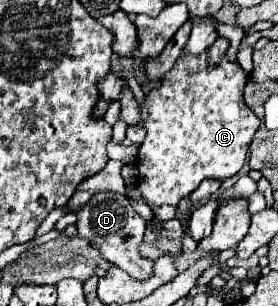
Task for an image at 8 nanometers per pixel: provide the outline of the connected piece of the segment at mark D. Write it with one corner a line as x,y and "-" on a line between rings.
96,193
90,203
86,207
82,207
78,213
78,233
92,241
104,259
112,261
114,265
118,265
120,269
124,269
132,279
138,279
138,281
146,281
148,277
154,275
154,269
152,269
152,261
148,259
142,259
138,255
138,249
140,249
140,241
144,237
144,231
146,231
146,221
132,209
130,201
124,197
124,195
118,195
118,193

